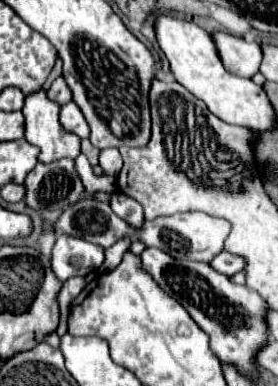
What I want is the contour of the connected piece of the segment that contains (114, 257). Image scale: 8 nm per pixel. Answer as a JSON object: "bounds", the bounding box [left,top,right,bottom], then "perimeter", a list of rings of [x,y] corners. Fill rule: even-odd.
{"bounds":[100,236,130,272],"perimeter":[[[124,236],[124,238],[120,238],[114,246],[110,246],[108,250],[106,250],[106,260],[104,260],[104,264],[100,266],[100,272],[106,272],[106,270],[112,270],[112,268],[116,268],[118,264],[120,264],[120,260],[122,260],[122,254],[126,252],[126,248],[130,246],[130,238],[128,236]]]}

